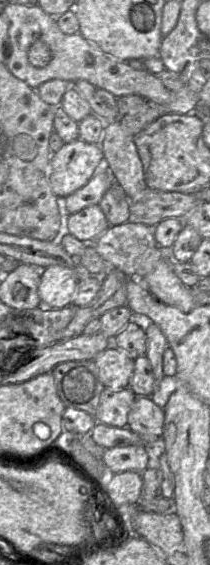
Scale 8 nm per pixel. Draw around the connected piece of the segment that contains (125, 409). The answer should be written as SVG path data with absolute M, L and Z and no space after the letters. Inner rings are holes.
M129 387L120 390L105 388L101 393L96 421L113 427L126 427L136 397Z

